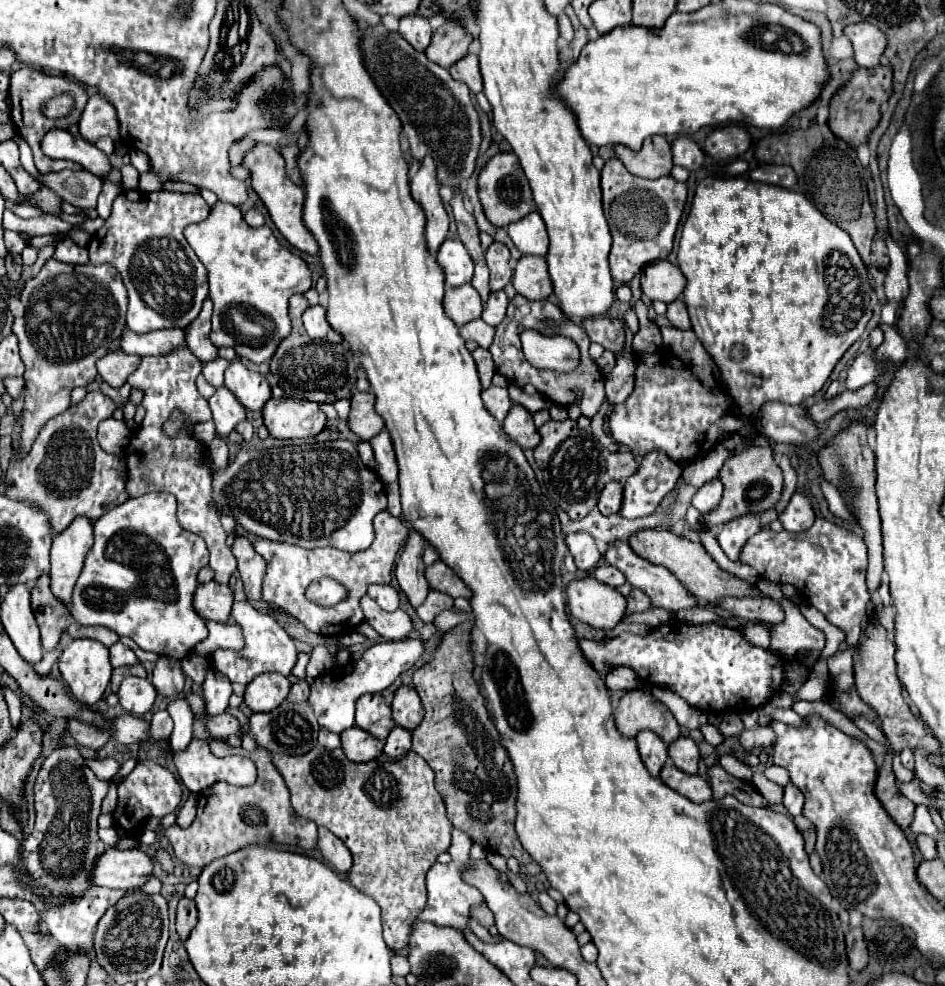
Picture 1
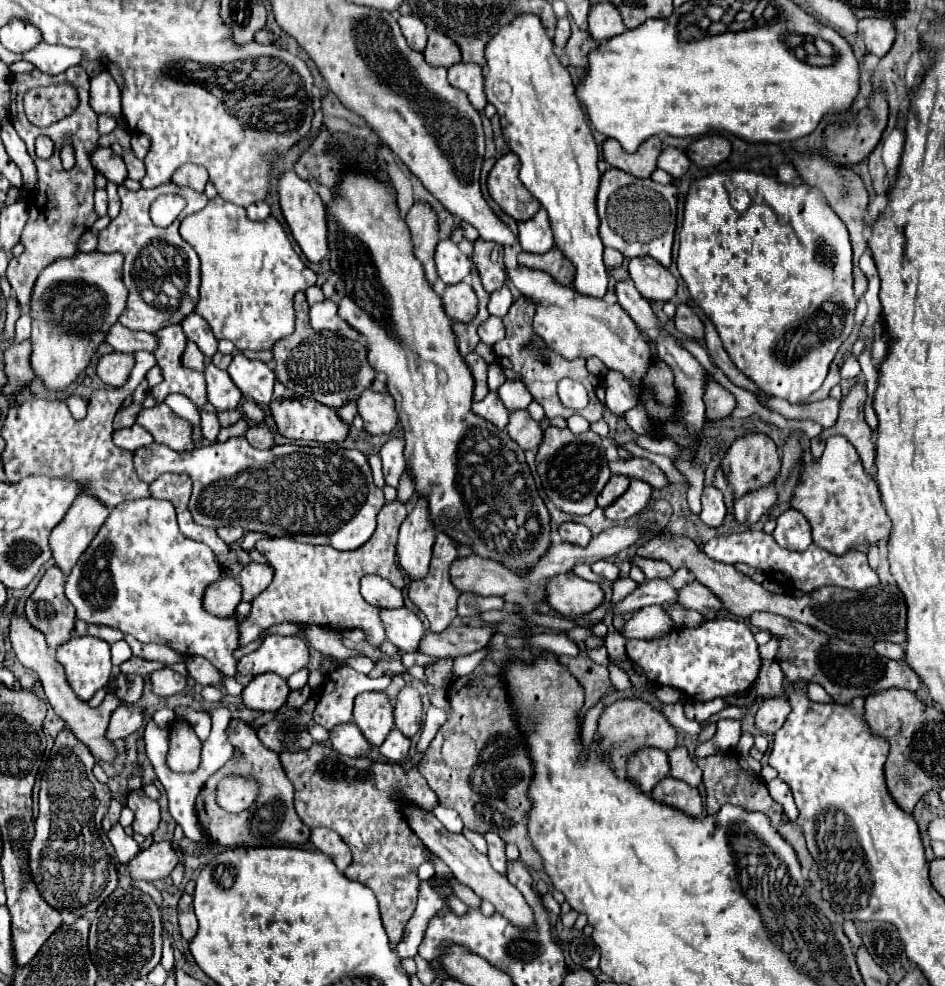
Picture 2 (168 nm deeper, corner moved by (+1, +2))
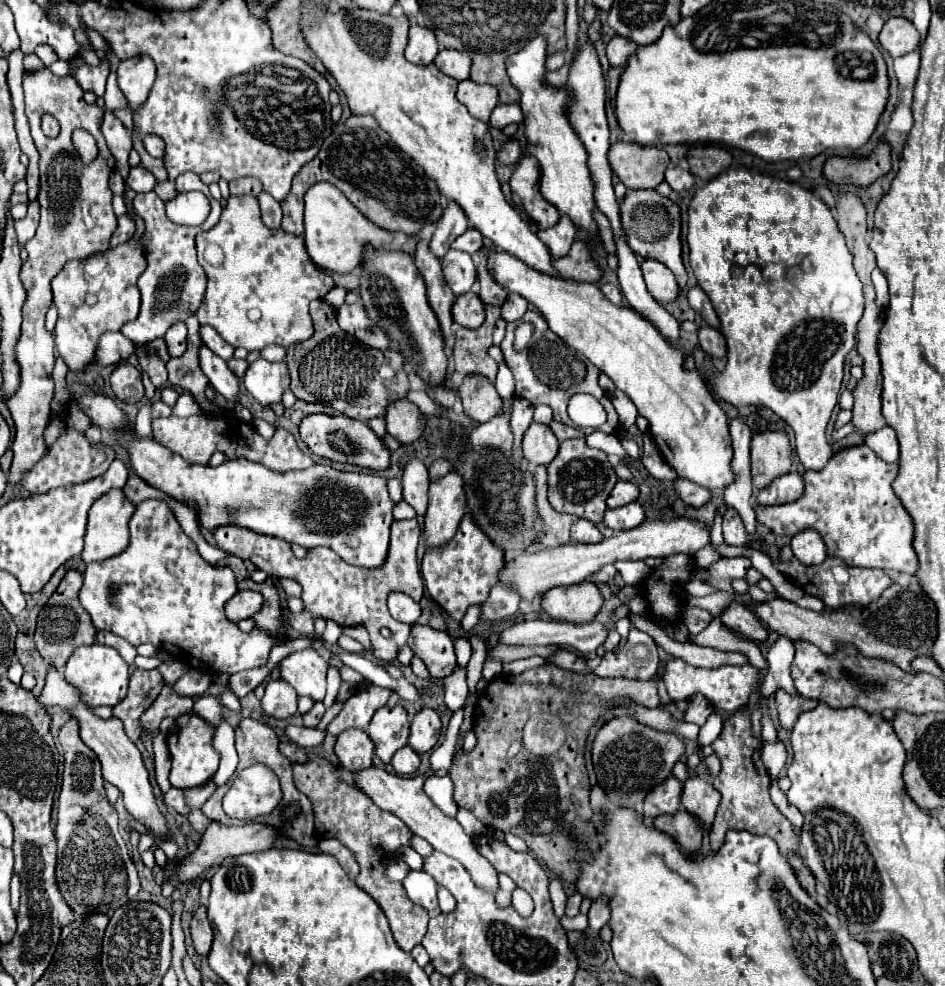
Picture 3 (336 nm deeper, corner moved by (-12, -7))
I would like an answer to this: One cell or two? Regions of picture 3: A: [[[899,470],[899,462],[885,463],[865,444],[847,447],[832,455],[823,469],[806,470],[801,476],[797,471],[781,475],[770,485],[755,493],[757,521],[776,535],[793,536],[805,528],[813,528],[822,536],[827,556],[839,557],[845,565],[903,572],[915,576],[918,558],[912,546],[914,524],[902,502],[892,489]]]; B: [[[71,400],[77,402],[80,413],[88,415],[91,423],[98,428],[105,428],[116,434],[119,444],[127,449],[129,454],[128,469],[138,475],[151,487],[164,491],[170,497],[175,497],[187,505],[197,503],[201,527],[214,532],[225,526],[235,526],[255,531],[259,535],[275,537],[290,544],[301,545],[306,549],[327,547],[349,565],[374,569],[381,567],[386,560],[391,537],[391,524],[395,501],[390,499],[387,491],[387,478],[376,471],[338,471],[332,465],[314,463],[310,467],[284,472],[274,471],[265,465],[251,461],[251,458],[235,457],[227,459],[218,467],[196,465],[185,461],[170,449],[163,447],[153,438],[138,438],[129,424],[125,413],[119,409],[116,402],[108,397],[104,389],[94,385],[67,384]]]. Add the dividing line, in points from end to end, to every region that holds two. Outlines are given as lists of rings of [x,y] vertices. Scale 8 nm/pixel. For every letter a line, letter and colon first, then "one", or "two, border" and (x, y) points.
A: two, border (803, 476), (804, 487), (797, 499), (779, 505), (755, 505)
B: one

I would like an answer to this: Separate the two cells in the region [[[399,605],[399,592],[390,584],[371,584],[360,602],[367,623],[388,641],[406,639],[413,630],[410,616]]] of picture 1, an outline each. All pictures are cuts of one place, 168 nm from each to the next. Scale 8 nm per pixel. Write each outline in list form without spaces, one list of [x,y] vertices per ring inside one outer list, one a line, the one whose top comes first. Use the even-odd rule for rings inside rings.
[[[371,584],[368,587],[368,596],[378,603],[385,612],[394,612],[399,609],[399,592],[392,585]]]
[[[368,594],[362,596],[360,606],[367,623],[383,640],[400,641],[406,639],[413,630],[411,618],[403,609],[385,612]]]

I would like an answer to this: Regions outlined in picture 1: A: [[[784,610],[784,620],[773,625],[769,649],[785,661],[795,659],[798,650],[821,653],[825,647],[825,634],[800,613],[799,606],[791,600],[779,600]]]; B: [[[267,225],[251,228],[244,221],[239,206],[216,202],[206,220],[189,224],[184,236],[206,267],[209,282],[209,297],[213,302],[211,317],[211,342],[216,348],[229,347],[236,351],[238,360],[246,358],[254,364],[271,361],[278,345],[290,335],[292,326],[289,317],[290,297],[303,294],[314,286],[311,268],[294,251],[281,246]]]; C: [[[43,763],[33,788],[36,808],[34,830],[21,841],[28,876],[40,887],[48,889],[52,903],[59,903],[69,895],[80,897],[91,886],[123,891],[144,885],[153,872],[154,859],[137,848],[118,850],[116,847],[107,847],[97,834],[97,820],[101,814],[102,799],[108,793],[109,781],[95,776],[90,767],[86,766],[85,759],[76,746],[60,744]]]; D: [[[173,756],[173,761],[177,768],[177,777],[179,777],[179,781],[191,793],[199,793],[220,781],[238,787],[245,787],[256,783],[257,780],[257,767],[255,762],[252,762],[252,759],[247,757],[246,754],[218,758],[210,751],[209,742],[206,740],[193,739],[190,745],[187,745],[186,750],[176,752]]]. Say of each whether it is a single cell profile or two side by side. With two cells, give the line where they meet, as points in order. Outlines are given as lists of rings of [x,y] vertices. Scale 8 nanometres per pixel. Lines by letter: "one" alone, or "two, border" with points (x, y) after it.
A: one
B: one
C: two, border (106, 846), (93, 862), (92, 870), (88, 876), (91, 885)
D: one

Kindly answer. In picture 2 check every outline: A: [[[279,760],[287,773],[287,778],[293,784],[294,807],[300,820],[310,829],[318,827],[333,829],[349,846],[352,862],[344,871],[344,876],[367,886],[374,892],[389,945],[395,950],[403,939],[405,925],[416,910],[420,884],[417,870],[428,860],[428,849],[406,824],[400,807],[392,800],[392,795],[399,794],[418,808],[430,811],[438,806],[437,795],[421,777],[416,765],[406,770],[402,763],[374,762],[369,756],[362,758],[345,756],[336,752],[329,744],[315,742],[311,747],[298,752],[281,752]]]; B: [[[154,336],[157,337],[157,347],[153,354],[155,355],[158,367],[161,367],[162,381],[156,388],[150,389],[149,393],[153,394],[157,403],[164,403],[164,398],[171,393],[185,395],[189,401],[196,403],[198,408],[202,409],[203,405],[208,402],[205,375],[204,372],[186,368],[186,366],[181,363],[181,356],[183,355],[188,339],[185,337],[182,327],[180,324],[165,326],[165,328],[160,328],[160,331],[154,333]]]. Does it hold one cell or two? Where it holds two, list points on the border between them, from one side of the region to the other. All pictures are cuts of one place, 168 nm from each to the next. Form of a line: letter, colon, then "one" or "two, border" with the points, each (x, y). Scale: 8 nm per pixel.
A: one
B: one

